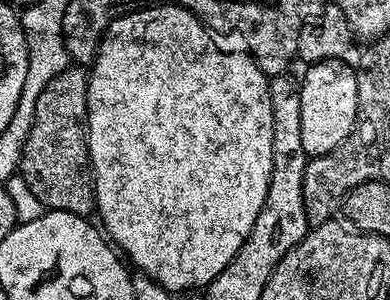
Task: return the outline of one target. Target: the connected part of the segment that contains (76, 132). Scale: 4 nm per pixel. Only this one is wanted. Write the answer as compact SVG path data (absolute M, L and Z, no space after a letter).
M70 66L63 74L55 74L35 102L35 118L31 134L23 146L19 175L43 202L47 210L70 212L88 217L94 211L97 196L93 193L93 163L89 161L87 135L87 86L89 73L83 67Z

